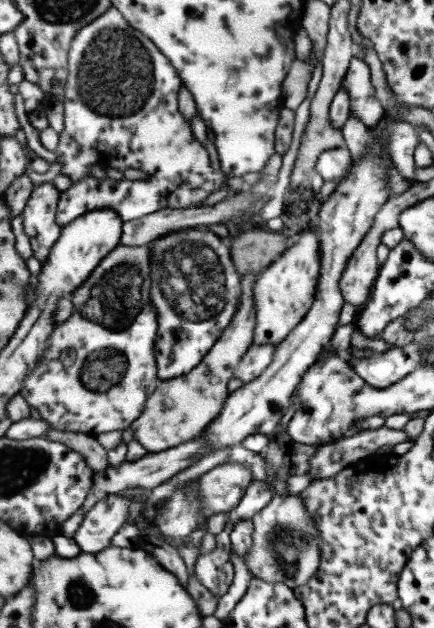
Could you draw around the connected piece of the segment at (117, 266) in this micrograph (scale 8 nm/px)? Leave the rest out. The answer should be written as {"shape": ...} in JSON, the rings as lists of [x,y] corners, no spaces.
{"shape":[[[120,244],[116,250],[111,251],[101,261],[101,265],[94,270],[94,273],[70,295],[77,317],[70,318],[68,321],[58,323],[55,326],[41,364],[32,372],[32,375],[28,377],[21,391],[26,402],[39,412],[41,418],[50,421],[54,430],[88,434],[97,439],[102,433],[131,428],[133,423],[137,422],[145,413],[146,403],[148,403],[150,399],[149,395],[152,395],[154,391],[157,390],[162,380],[158,375],[159,369],[157,362],[157,339],[159,338],[157,307],[154,307],[154,303],[152,303],[152,299],[150,299],[150,289],[153,282],[149,277],[151,269],[148,265],[151,265],[150,261],[152,261],[152,259],[150,259],[150,245],[136,247]]]}

